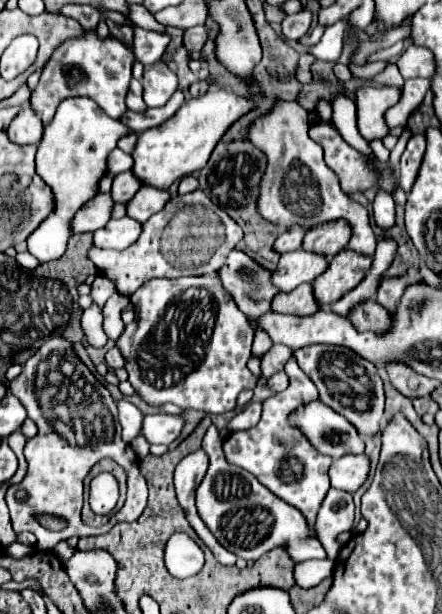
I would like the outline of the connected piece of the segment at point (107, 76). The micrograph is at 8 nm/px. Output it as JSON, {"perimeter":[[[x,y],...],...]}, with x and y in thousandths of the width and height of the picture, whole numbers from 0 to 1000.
{"perimeter":[[[188,50],[179,60],[165,60],[161,67],[147,67],[133,80],[124,80],[115,96],[97,106],[88,138],[70,155],[70,174],[93,191],[97,204],[106,204],[120,194],[129,171],[147,158],[197,155],[247,191],[269,194],[274,184],[287,178],[283,151],[296,132],[301,99],[305,99],[301,83],[256,57],[242,57],[238,64],[229,64],[219,50]]]}

